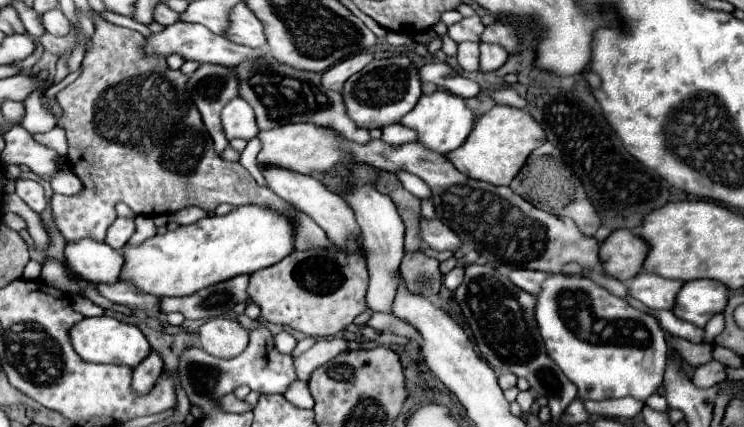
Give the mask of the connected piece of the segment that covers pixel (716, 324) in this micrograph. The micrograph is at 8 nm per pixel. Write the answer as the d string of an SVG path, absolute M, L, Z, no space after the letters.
M717 314L705 324L705 342L711 344L721 330L723 330L723 314Z

